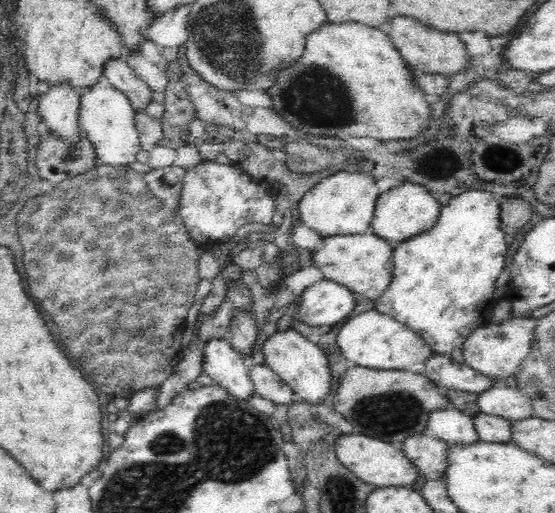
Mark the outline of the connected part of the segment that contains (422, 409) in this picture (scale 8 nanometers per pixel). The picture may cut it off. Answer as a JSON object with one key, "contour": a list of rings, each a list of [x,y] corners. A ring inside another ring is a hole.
{"contour":[[[355,366],[340,379],[335,409],[352,424],[353,434],[363,434],[400,446],[408,437],[428,432],[428,419],[433,411],[452,407],[453,400],[441,395],[439,385],[421,373],[405,370],[374,370]]]}

